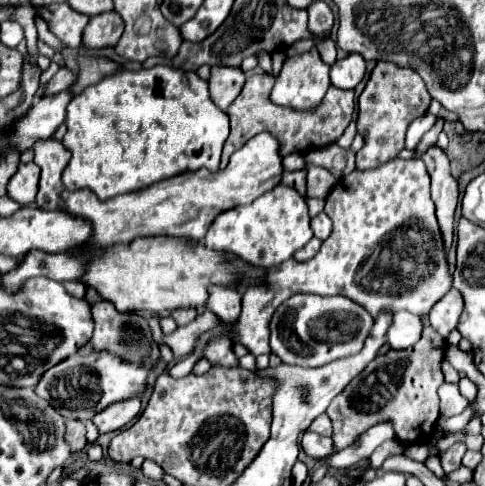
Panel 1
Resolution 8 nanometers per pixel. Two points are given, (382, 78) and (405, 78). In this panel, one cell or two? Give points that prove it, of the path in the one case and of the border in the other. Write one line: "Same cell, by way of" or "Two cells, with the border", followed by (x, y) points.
Same cell, by way of (392, 78)

